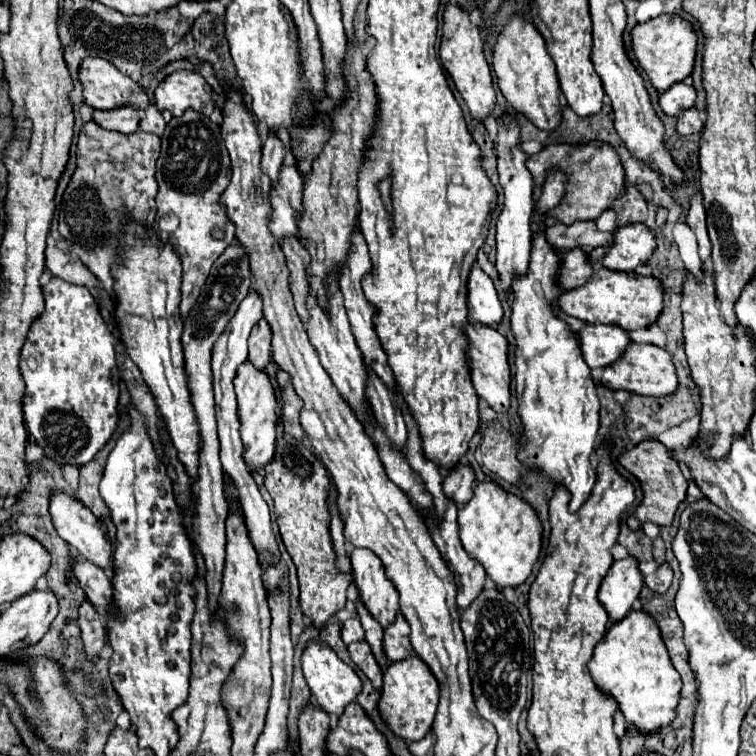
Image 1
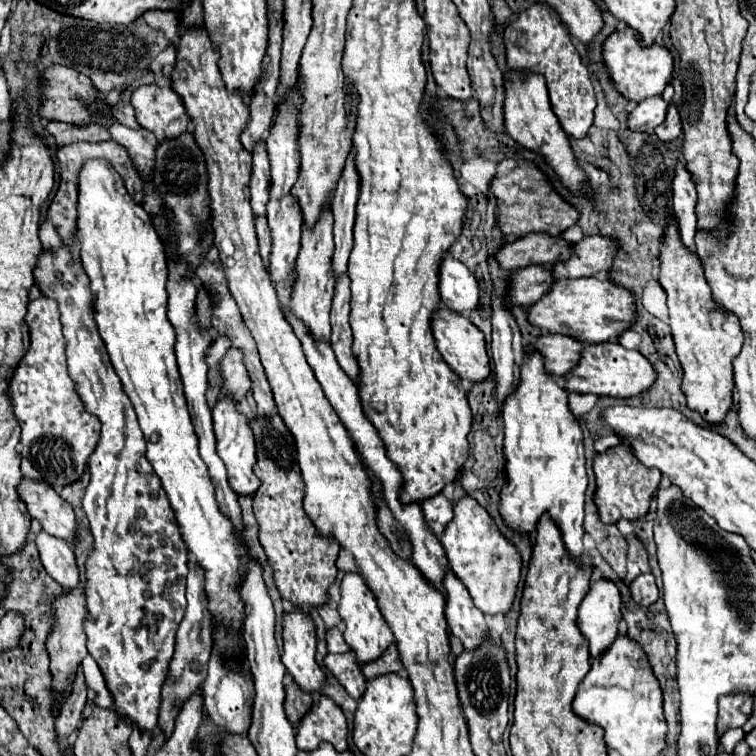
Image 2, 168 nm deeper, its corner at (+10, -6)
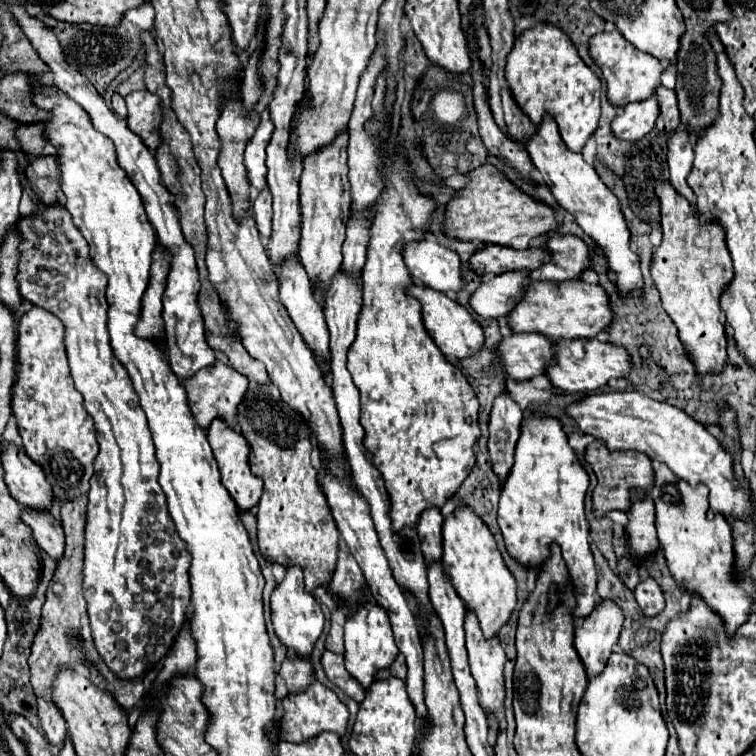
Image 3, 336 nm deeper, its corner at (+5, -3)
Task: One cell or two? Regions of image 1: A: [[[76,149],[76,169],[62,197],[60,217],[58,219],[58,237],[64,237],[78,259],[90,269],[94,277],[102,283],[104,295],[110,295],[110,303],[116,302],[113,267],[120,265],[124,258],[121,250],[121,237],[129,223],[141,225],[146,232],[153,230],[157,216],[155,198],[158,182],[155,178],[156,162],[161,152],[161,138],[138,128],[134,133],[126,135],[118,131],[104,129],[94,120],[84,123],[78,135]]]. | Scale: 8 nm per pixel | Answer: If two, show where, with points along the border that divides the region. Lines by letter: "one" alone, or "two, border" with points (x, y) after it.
A: one

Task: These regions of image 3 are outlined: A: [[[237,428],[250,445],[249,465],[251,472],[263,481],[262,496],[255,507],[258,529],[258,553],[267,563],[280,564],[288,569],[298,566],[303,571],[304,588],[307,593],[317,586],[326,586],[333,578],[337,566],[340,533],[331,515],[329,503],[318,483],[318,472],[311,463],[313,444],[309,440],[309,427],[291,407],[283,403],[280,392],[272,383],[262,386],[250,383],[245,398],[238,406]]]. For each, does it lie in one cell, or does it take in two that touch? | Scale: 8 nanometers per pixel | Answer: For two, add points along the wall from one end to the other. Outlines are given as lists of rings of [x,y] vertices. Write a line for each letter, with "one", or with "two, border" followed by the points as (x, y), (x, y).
A: one

